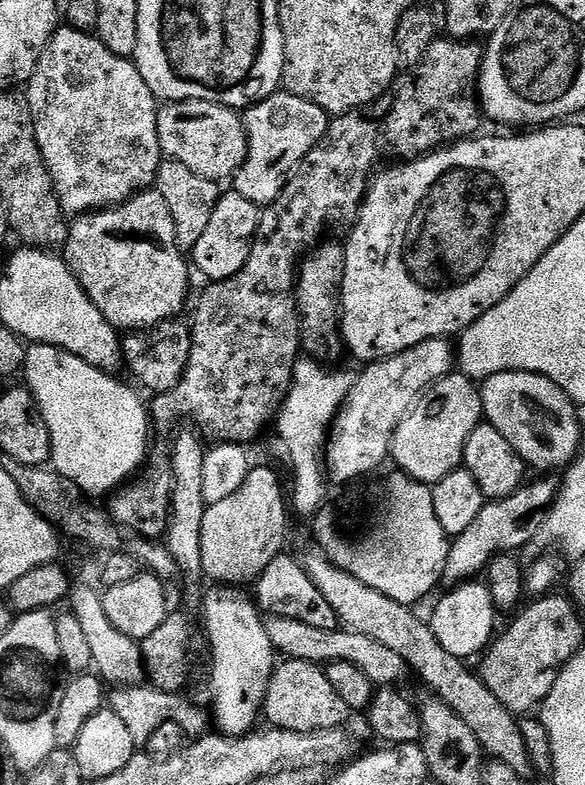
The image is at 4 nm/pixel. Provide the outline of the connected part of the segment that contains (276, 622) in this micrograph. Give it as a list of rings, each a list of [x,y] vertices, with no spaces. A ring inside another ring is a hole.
[[[268,616],[264,620],[266,635],[273,648],[281,657],[290,660],[305,660],[311,664],[327,666],[334,662],[348,662],[370,678],[373,686],[396,686],[406,673],[406,665],[399,654],[382,646],[382,642],[374,642],[366,634],[341,630],[317,630],[315,626],[305,626],[302,622],[294,622],[292,618]]]

